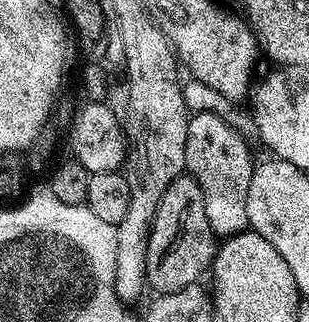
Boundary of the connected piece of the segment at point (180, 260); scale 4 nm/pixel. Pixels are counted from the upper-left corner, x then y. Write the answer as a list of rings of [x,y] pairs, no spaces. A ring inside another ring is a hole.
[[[183,173],[163,193],[159,209],[149,224],[149,240],[145,254],[145,282],[154,287],[158,296],[173,294],[196,284],[200,275],[210,270],[219,246],[213,234],[211,221],[207,221],[207,205],[203,189],[188,173]]]

